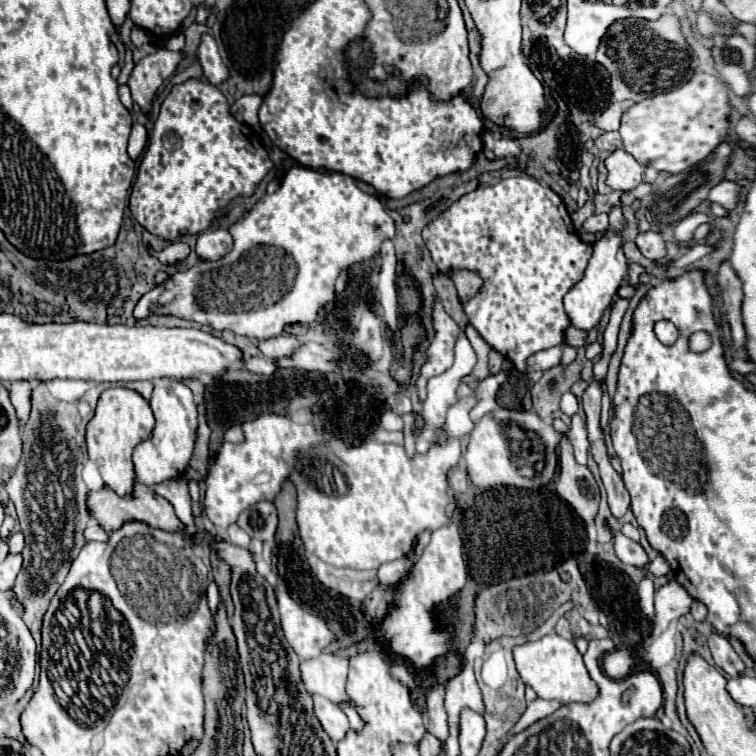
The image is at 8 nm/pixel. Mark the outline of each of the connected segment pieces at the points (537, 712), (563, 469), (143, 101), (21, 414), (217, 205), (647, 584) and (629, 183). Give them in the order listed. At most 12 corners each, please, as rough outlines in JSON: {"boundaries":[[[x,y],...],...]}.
{"boundaries":[[[535,698],[509,736],[525,730],[537,720],[553,714],[557,700]],[[555,418],[559,478],[555,488],[585,522],[599,508],[599,488],[575,462],[565,422]],[[163,46],[145,56],[129,78],[133,102],[151,116],[157,88],[177,70],[183,52]],[[29,382],[9,384],[11,404],[23,428],[29,418]],[[207,80],[161,104],[129,208],[199,234],[273,162]],[[641,580],[637,594],[639,612],[653,620],[653,582]],[[623,148],[605,158],[611,190],[633,190],[643,182],[641,166]]]}

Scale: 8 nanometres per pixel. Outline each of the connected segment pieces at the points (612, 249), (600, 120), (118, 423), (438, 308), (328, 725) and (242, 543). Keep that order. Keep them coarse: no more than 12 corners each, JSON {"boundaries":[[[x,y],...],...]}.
{"boundaries":[[[621,206],[585,276],[563,298],[571,326],[589,332],[627,274]],[[631,100],[611,104],[601,116],[591,120],[601,130],[619,130]],[[107,388],[87,422],[91,458],[117,494],[133,486],[133,448],[155,426],[135,390]],[[433,302],[433,338],[415,380],[421,402],[427,380],[451,368],[463,330]],[[313,696],[315,714],[333,742],[349,732],[349,720],[337,704]],[[229,526],[229,542],[249,548],[251,538],[237,526]]]}

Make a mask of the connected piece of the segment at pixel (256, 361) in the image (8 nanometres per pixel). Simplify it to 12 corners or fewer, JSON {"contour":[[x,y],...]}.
{"contour":[[261,356],[243,360],[243,370],[269,376],[275,372],[271,360]]}

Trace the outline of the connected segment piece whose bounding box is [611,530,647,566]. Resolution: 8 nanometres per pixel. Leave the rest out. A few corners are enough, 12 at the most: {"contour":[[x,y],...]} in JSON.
{"contour":[[611,530],[621,562],[643,566],[647,554],[637,542]]}

